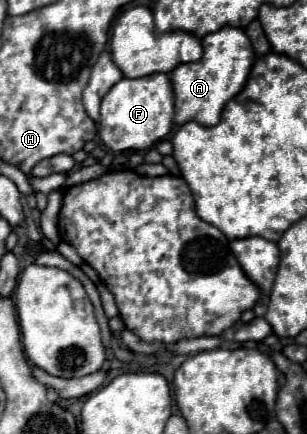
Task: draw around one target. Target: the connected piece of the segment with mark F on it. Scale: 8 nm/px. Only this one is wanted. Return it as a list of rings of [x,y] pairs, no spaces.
[[[154,73],[138,79],[118,81],[102,99],[100,111],[100,139],[116,153],[146,151],[154,147],[172,131],[174,91],[168,73]]]

